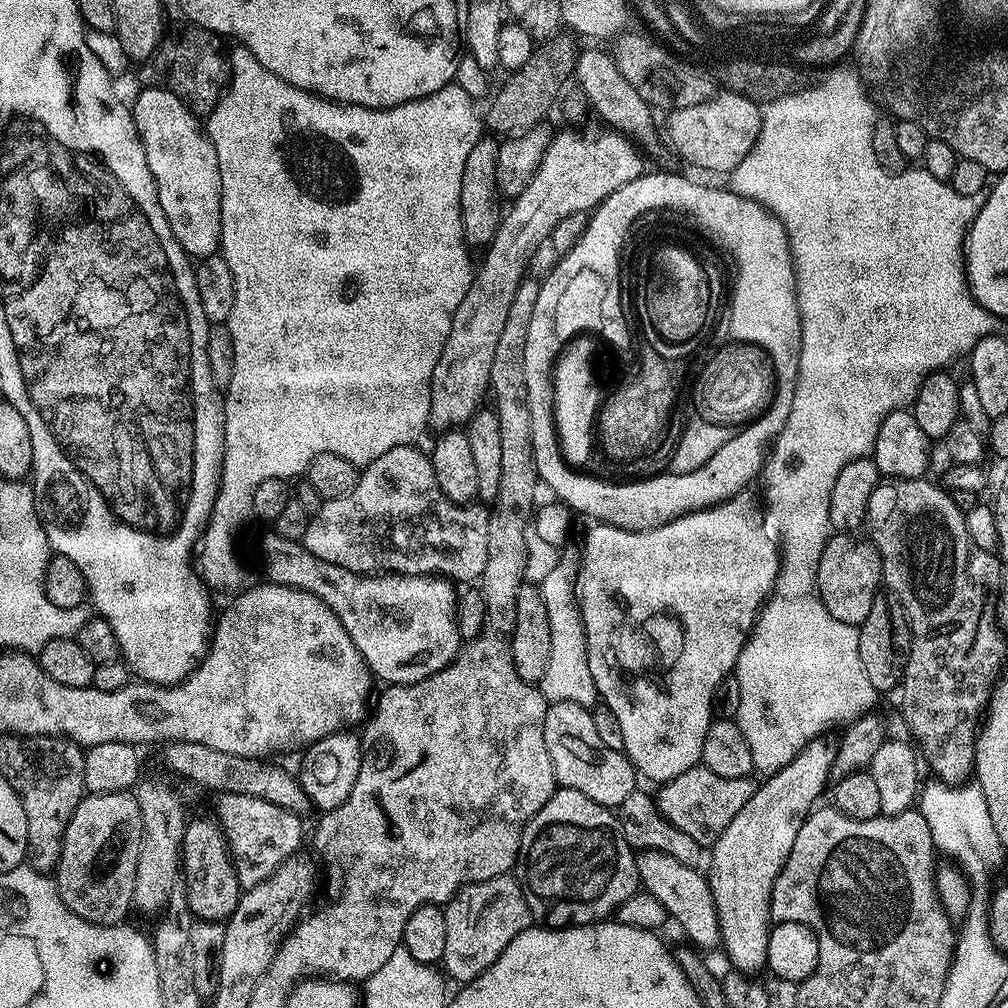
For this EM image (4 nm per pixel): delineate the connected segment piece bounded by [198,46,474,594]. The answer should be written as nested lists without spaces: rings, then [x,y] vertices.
[[[243,46],[230,52],[230,79],[216,108],[206,118],[206,131],[214,142],[220,171],[220,213],[222,234],[220,252],[234,274],[234,310],[226,327],[234,342],[234,378],[223,393],[224,401],[224,465],[220,471],[220,490],[214,498],[212,513],[198,544],[198,575],[209,589],[236,594],[245,587],[244,568],[236,553],[236,535],[247,520],[253,519],[254,490],[262,478],[296,478],[307,473],[310,462],[318,454],[338,454],[357,466],[373,464],[386,450],[403,444],[415,445],[426,429],[430,410],[430,382],[438,354],[450,330],[451,315],[466,298],[474,275],[474,260],[468,257],[469,245],[460,221],[460,179],[470,147],[468,136],[468,104],[466,90],[453,82],[429,96],[399,104],[393,108],[363,108],[357,104],[340,104],[295,88],[290,82],[270,74]]]

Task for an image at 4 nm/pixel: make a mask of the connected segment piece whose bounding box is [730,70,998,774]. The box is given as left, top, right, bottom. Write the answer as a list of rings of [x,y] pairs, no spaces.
[[[840,70],[829,71],[828,73],[832,73],[825,80],[819,81],[820,89],[817,92],[808,92],[806,98],[794,98],[790,94],[784,94],[779,99],[765,103],[760,117],[758,138],[750,154],[746,154],[746,158],[742,158],[742,162],[738,162],[738,166],[730,173],[731,191],[758,202],[767,212],[772,213],[784,228],[784,233],[788,236],[788,253],[792,256],[792,271],[796,274],[796,301],[800,311],[800,361],[796,375],[794,406],[790,406],[790,418],[786,418],[786,426],[782,426],[782,430],[771,445],[770,455],[762,472],[765,504],[763,507],[766,509],[767,519],[778,541],[779,568],[775,577],[774,591],[764,601],[760,614],[752,625],[752,631],[748,633],[748,638],[738,654],[734,669],[742,693],[742,699],[738,701],[738,714],[734,719],[750,746],[753,769],[757,773],[764,772],[763,774],[771,774],[786,768],[807,744],[821,739],[828,734],[824,732],[830,731],[835,724],[847,726],[858,717],[869,715],[875,709],[872,707],[878,699],[876,688],[870,686],[870,678],[866,678],[866,674],[860,671],[859,631],[854,630],[853,625],[836,623],[834,614],[826,610],[822,598],[816,593],[818,558],[822,558],[822,550],[826,546],[832,528],[830,490],[834,490],[834,478],[838,478],[838,470],[842,470],[842,466],[850,462],[865,459],[871,453],[874,442],[878,438],[878,426],[886,422],[886,414],[907,409],[915,400],[922,382],[931,372],[947,369],[952,366],[948,364],[954,363],[955,360],[963,361],[972,353],[977,342],[987,336],[995,336],[998,332],[996,328],[998,317],[988,312],[972,296],[964,263],[964,242],[968,239],[968,227],[972,225],[974,218],[980,212],[980,207],[984,205],[985,193],[979,192],[973,196],[958,194],[958,190],[954,190],[949,181],[934,178],[934,174],[930,174],[922,166],[908,166],[898,172],[885,170],[878,162],[878,158],[874,158],[872,145],[872,125],[877,115],[875,112],[878,112],[877,105],[866,95],[866,89],[855,71],[836,71]]]

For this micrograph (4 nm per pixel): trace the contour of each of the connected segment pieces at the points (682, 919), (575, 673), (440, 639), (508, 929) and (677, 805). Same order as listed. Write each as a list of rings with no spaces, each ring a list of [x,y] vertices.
[[[654,848],[636,852],[636,869],[643,891],[654,894],[668,911],[669,917],[680,923],[680,928],[699,949],[721,947],[720,929],[716,926],[716,907],[710,894],[707,875],[699,867],[678,862],[670,854]]]
[[[568,551],[559,553],[560,561],[545,574],[544,581],[539,581],[538,584],[542,600],[546,602],[546,615],[550,618],[550,663],[546,666],[546,674],[542,674],[538,687],[544,699],[551,703],[574,702],[591,709],[598,697],[594,674],[590,674],[580,603],[576,600],[576,575],[580,569],[580,556]]]
[[[269,534],[261,542],[264,551],[264,572],[273,584],[288,584],[292,588],[301,588],[304,592],[313,592],[331,606],[336,616],[350,634],[354,646],[367,662],[368,669],[377,681],[385,680],[385,685],[413,684],[419,680],[438,674],[447,664],[451,664],[460,653],[462,637],[460,627],[456,624],[456,607],[458,592],[455,592],[453,581],[439,575],[401,576],[399,574],[361,574],[351,572],[342,566],[322,562],[314,558],[299,540],[282,538]]]
[[[515,875],[495,876],[482,882],[465,884],[453,894],[451,900],[443,905],[444,917],[446,918],[446,950],[442,961],[442,968],[449,977],[460,980],[456,982],[467,982],[478,978],[490,967],[493,962],[506,950],[506,946],[512,939],[533,923],[532,912],[526,906],[526,898],[522,894],[519,882]]]
[[[697,766],[686,770],[686,774],[678,774],[678,778],[661,783],[660,793],[655,793],[654,799],[660,812],[672,823],[682,830],[682,834],[690,834],[694,842],[702,846],[711,846],[716,839],[734,822],[734,814],[750,802],[758,787],[752,776],[742,778],[722,778],[710,769]]]

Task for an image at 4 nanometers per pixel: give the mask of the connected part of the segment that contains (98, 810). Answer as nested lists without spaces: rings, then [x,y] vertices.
[[[111,792],[85,795],[66,826],[54,879],[62,902],[92,924],[119,924],[133,907],[134,878],[142,842],[142,814],[135,795]]]

